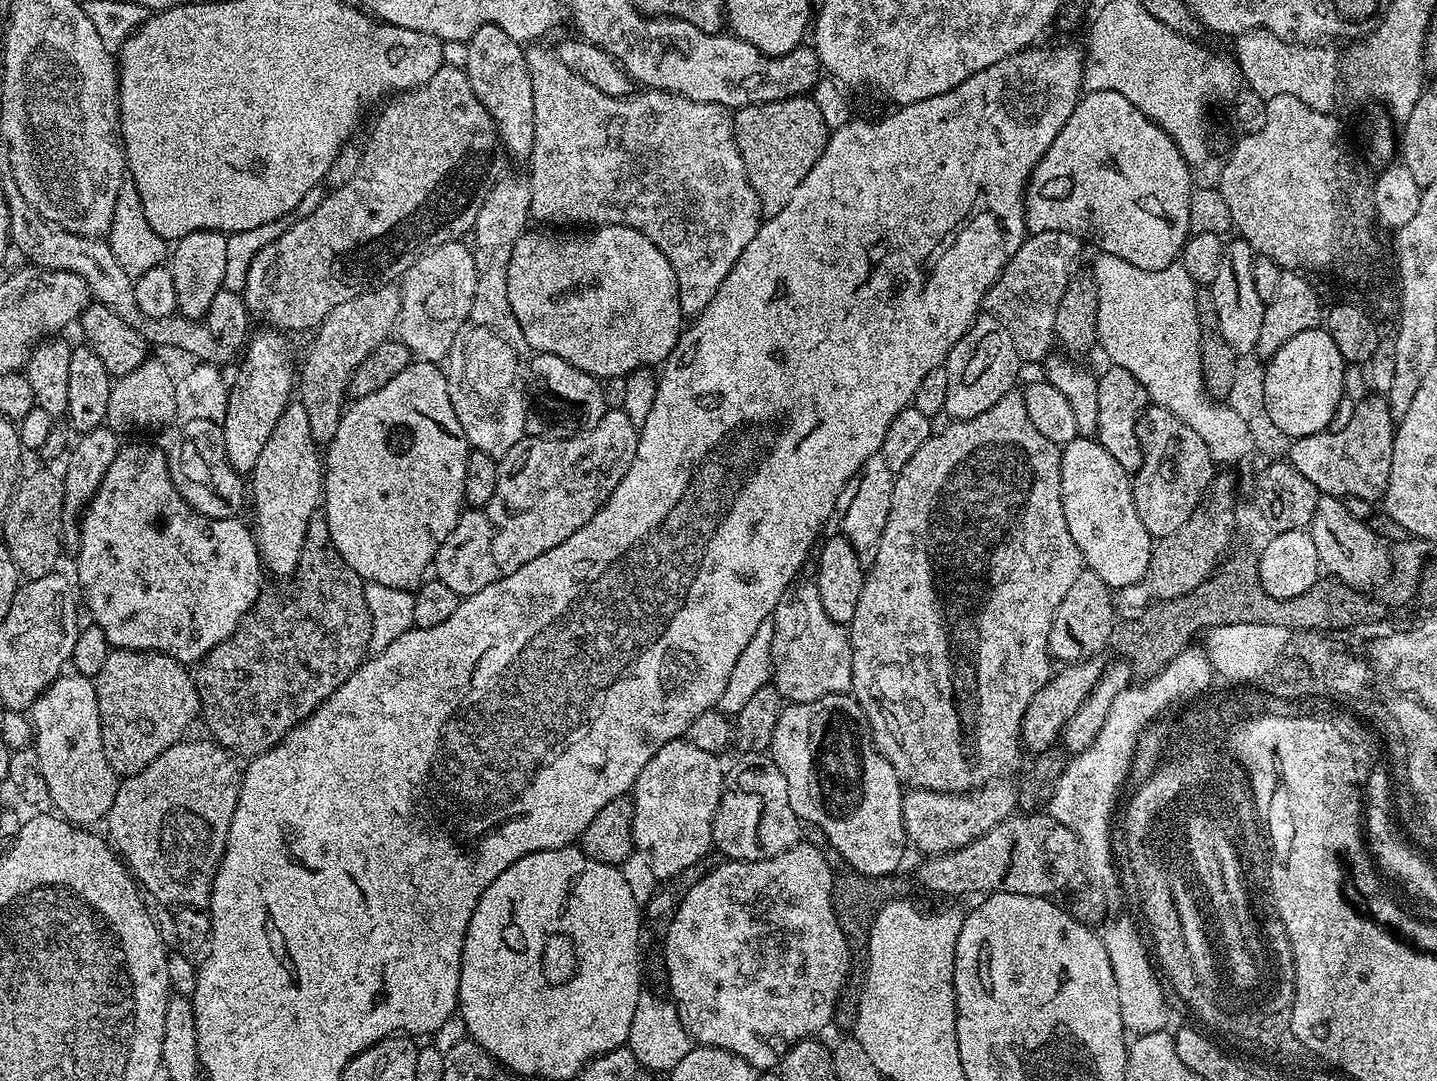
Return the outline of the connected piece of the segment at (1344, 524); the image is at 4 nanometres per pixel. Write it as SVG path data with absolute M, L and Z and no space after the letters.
M1322 494L1314 510L1310 531L1314 538L1314 547L1318 549L1320 567L1329 577L1348 584L1352 588L1372 590L1375 584L1383 582L1394 568L1393 557L1388 557L1384 544L1368 529L1365 521L1354 518L1346 510L1344 500L1338 496Z

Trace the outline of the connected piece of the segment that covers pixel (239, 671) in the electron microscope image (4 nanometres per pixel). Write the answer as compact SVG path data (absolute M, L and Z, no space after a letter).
M317 510L306 526L306 542L302 542L302 558L298 558L298 566L293 570L292 575L277 579L272 583L276 584L270 585L269 588L267 585L266 590L261 591L254 606L245 614L232 637L222 641L218 646L214 646L214 650L210 650L208 655L199 661L194 672L200 699L200 716L202 724L204 722L208 727L207 735L221 748L227 748L229 753L235 754L237 757L260 756L278 742L282 742L282 738L286 738L289 730L300 725L319 704L326 702L326 698L330 698L330 694L334 694L334 690L338 690L338 686L342 686L342 682L346 682L346 678L350 678L350 674L354 674L354 670L364 663L372 646L372 619L370 618L370 606L366 606L366 594L364 593L366 582L361 576L354 574L354 570L350 570L350 566L346 566L342 554L338 554L338 546L334 546L334 538L330 538L330 526L326 522L326 514L323 510Z

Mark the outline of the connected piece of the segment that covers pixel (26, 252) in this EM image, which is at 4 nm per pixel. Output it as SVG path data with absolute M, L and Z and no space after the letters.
M21 191L12 192L12 200L7 200L8 213L10 214L9 239L11 245L20 250L21 254L33 267L42 269L62 270L72 272L82 278L88 288L89 295L107 308L114 310L118 318L125 322L126 326L133 327L144 341L150 346L162 346L174 348L186 354L190 354L197 361L206 364L223 366L228 364L234 356L233 349L222 346L210 333L207 323L188 319L179 314L166 318L150 318L137 308L134 299L133 286L135 281L118 265L107 241L97 237L75 235L70 231L49 223L23 198Z

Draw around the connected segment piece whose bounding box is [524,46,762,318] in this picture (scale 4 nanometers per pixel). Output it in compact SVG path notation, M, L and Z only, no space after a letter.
M532 46L525 51L526 66L530 74L530 86L534 90L534 146L532 147L532 155L527 161L526 167L532 171L532 176L527 177L530 186L530 216L533 221L541 220L544 226L580 226L576 224L588 224L584 226L603 226L605 224L617 224L618 226L626 226L638 230L642 234L646 234L646 238L650 238L650 242L654 242L654 246L658 246L658 250L662 250L662 254L666 254L666 258L670 262L670 266L674 266L674 274L678 282L678 302L680 303L680 313L685 318L695 318L700 315L702 310L706 310L706 306L710 302L710 298L714 298L714 294L718 290L718 286L722 286L722 282L726 278L726 274L730 274L730 270L734 266L734 262L738 262L738 258L742 254L742 250L746 250L746 246L750 246L750 238L754 238L754 234L758 231L762 223L762 213L760 210L760 199L758 194L754 194L754 188L750 186L750 182L746 178L746 166L742 162L742 154L738 154L738 146L736 139L732 133L732 116L729 109L718 106L717 104L707 104L706 102L694 102L690 98L682 98L675 96L672 92L657 92L655 90L640 90L630 96L611 96L610 94L602 94L602 90L594 90L594 86L590 86L590 82L586 82L574 70L570 70L566 66L562 66L562 62L557 58L555 51L549 48L536 48L540 46Z

